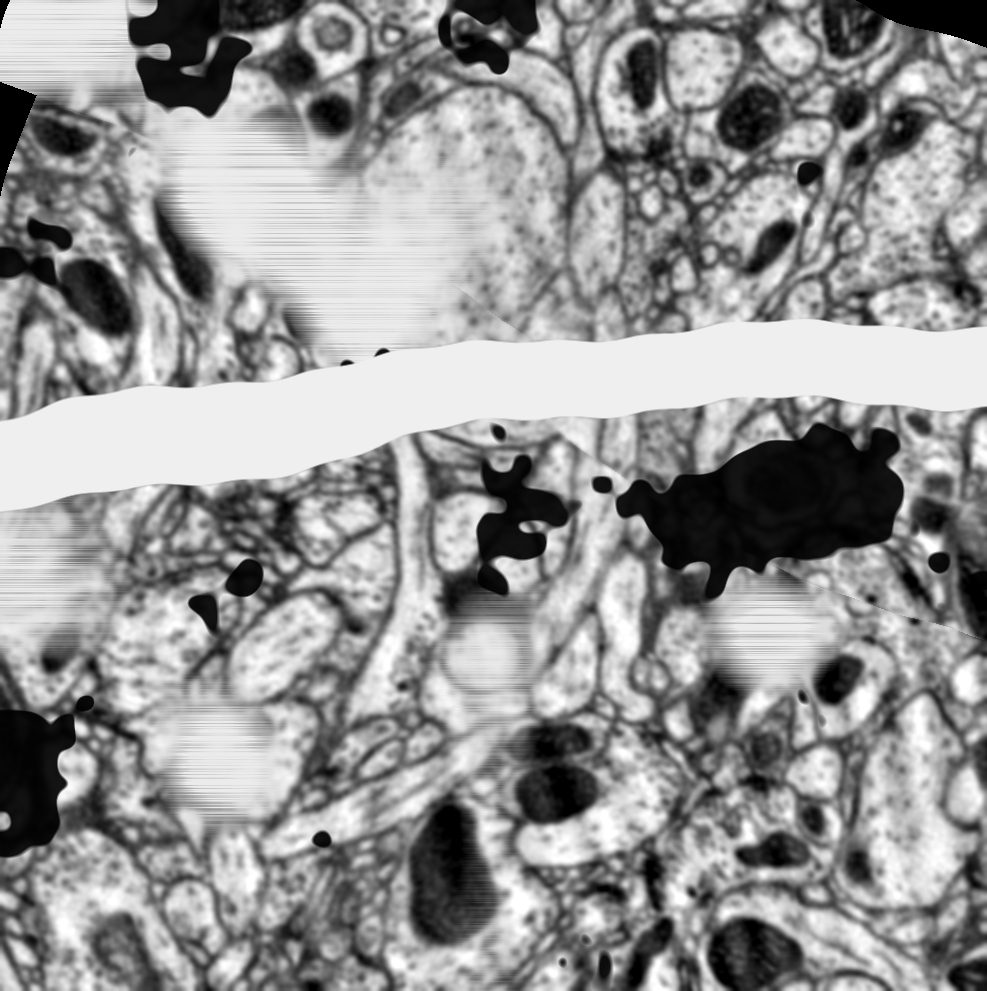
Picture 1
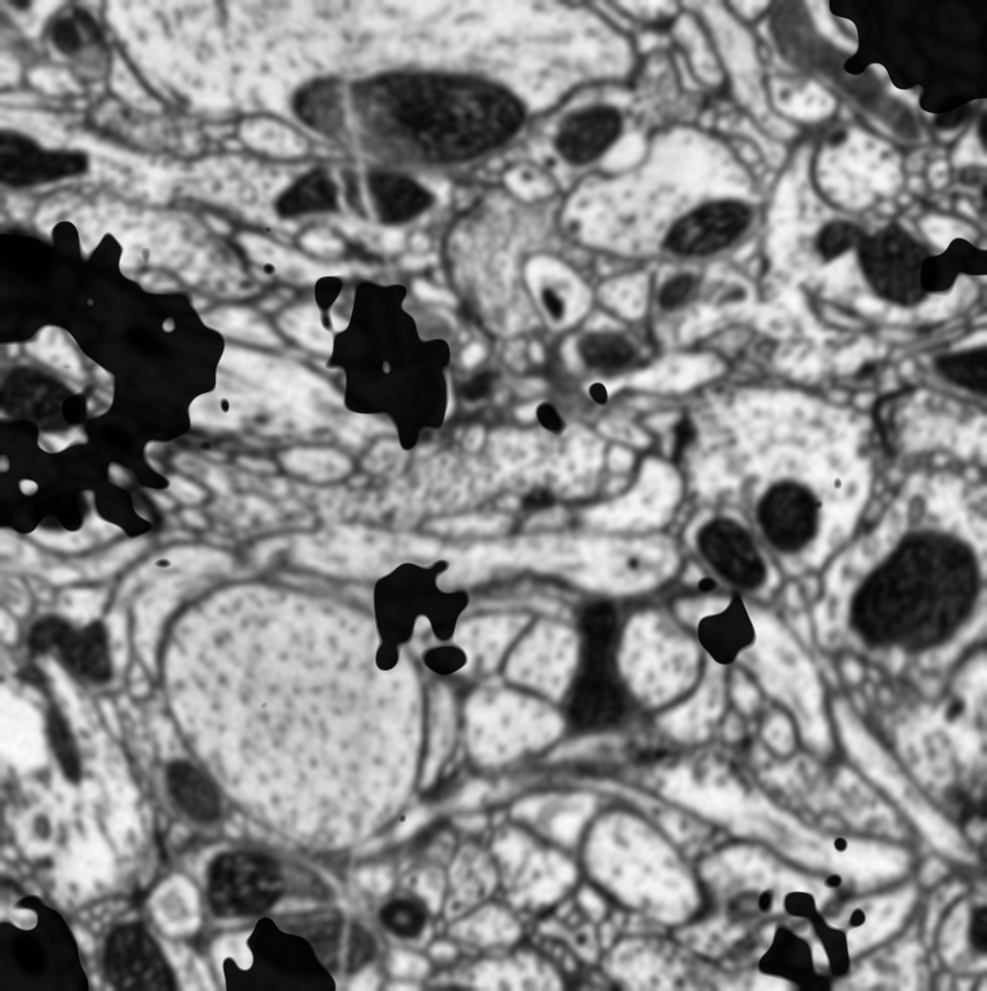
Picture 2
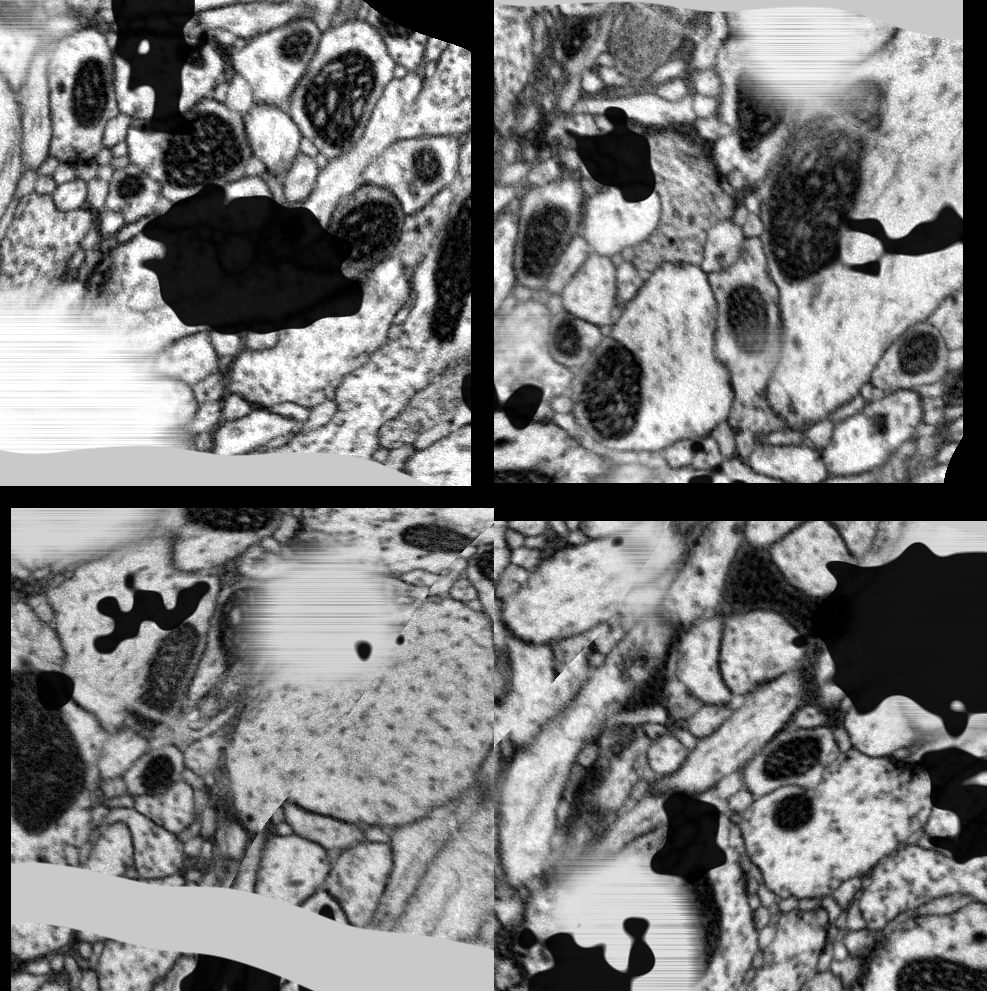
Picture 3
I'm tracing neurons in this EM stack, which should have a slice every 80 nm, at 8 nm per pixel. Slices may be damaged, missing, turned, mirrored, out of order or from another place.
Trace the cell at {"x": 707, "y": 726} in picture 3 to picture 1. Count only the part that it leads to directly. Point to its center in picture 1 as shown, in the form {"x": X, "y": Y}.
{"x": 426, "y": 739}

